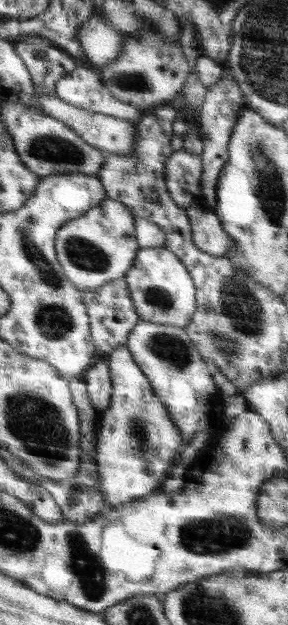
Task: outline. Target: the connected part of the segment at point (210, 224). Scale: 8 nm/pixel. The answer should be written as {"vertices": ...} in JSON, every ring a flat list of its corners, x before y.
{"vertices":[[191,204,187,208,187,215,191,222,193,243,199,249,216,257,225,255,225,252,235,244,215,212]]}

